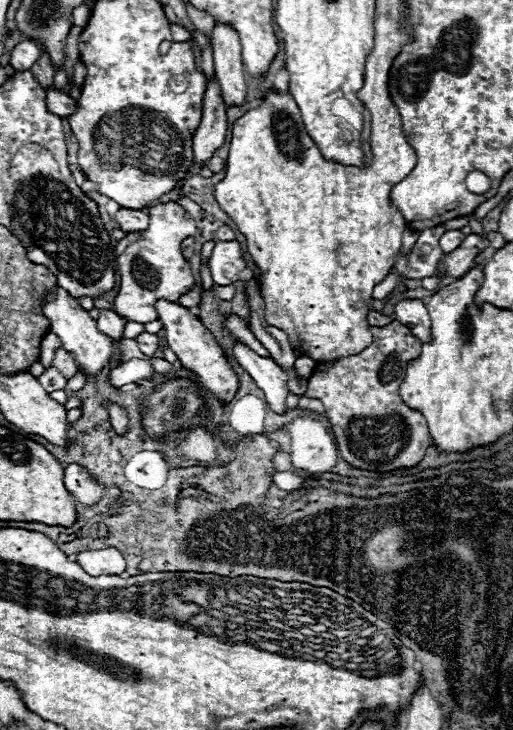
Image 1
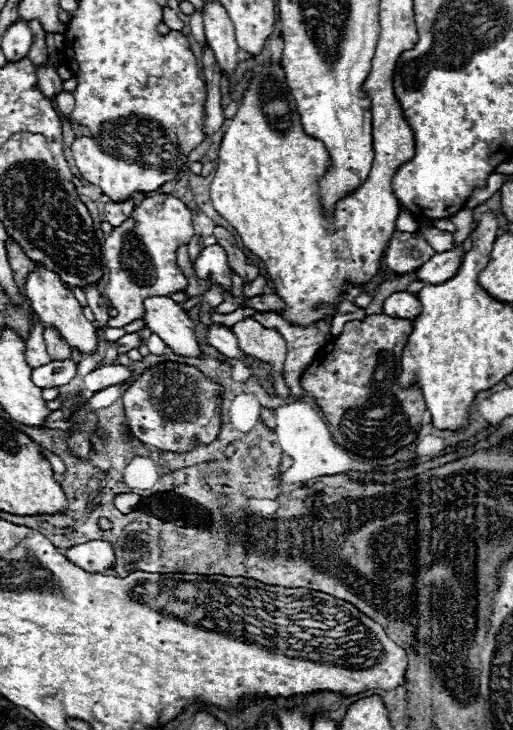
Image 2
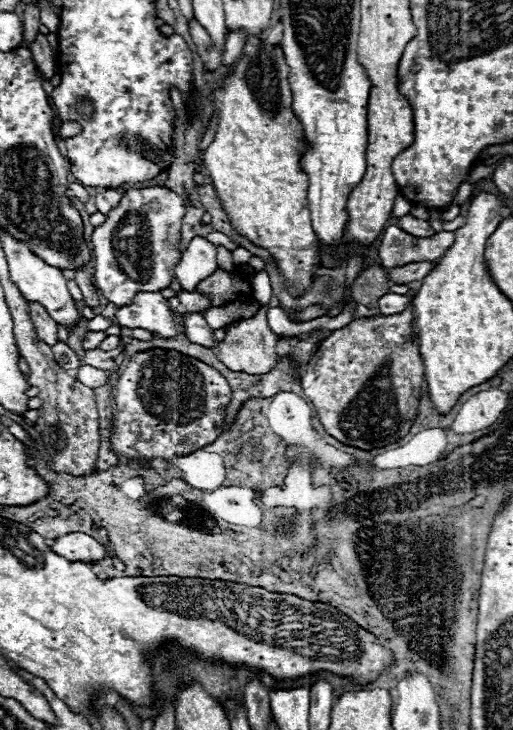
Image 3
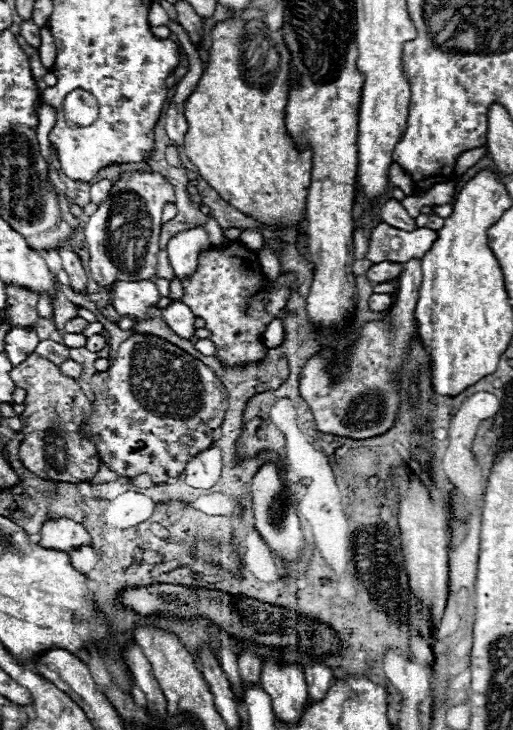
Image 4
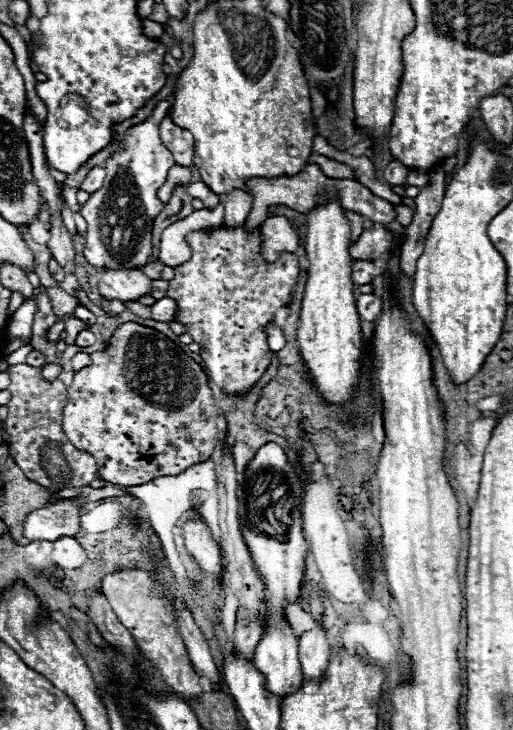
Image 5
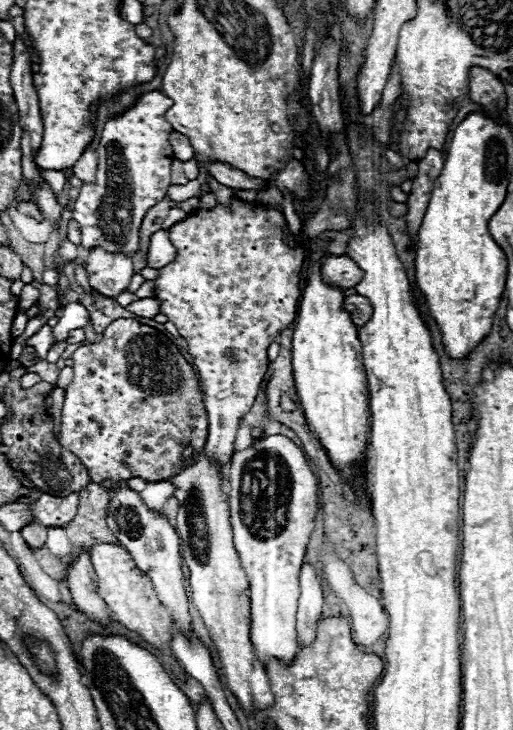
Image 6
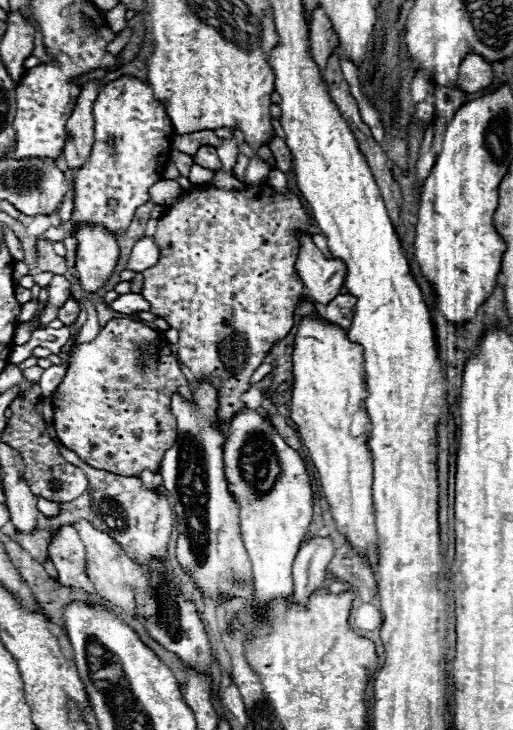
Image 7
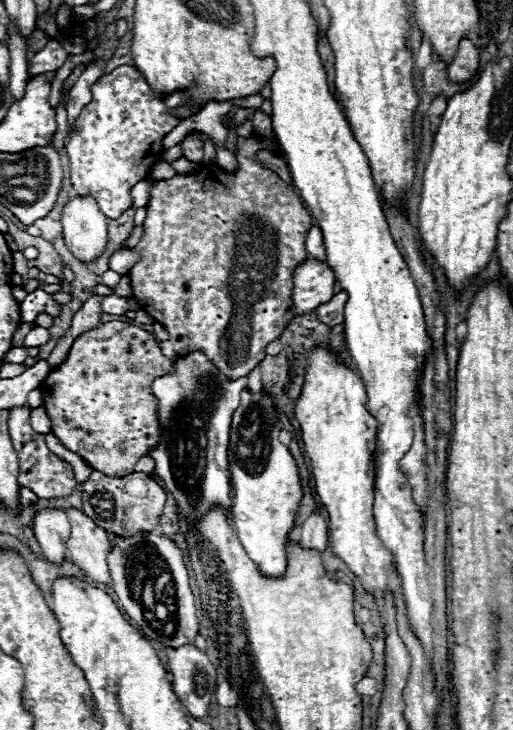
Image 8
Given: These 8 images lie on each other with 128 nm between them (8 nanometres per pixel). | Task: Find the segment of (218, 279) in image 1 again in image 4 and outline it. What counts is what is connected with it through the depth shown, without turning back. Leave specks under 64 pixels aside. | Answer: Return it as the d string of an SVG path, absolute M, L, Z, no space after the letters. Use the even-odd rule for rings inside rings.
M196 226L188 232L176 234L166 246L174 274L180 280L190 278L198 270L200 252L206 248L210 248L210 240L208 240L208 234L202 226Z

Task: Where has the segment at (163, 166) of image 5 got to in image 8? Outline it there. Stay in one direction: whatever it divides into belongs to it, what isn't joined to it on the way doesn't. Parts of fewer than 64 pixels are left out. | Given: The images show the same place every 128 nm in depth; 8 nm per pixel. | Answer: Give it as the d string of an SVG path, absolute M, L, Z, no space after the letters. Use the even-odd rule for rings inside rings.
M120 66L104 74L92 86L92 102L76 120L78 132L70 134L66 154L70 156L70 182L76 196L92 196L100 212L116 220L132 208L132 186L146 180L152 166L162 160L162 140L178 126L172 108L184 104L184 92L170 94L166 100L156 100L148 82L134 66Z

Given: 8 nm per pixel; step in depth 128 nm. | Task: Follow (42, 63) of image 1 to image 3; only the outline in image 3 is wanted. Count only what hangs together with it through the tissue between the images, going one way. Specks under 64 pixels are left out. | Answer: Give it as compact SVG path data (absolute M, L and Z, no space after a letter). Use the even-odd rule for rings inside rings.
M24 6L24 14L22 14L22 22L24 22L24 40L26 46L30 46L36 36L38 36L38 28L40 28L40 10L36 6Z

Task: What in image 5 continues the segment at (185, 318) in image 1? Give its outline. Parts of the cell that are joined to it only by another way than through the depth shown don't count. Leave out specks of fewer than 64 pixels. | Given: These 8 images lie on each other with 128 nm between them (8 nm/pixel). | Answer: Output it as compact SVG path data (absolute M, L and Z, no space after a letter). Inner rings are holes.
M104 270L98 290L106 300L134 302L142 296L150 296L152 280L142 270Z

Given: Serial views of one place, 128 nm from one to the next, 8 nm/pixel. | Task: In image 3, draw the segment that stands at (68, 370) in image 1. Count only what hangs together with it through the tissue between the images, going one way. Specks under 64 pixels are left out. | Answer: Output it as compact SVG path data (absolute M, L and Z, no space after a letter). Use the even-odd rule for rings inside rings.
M30 302L30 316L36 328L36 334L42 342L46 342L48 346L54 346L58 342L58 326L56 322L48 316L48 312L44 310L44 306Z

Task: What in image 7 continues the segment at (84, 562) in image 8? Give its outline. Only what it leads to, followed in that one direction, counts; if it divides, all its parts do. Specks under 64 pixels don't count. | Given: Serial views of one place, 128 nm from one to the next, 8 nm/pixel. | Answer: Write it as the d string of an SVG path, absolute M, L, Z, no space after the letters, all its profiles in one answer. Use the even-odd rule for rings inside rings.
M80 520L76 524L76 530L80 534L80 540L84 542L86 548L86 560L88 560L88 578L92 580L98 596L102 596L106 602L118 606L122 612L130 614L132 618L138 618L138 610L136 610L136 588L146 592L150 586L150 580L146 578L144 570L130 560L124 550L120 548L120 544L116 540L112 540L106 532L96 530L90 522Z

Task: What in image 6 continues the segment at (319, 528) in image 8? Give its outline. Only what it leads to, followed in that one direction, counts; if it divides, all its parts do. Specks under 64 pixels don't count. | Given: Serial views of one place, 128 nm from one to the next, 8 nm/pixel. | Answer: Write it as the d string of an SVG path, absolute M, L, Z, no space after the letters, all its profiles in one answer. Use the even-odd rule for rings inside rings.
M306 562L300 570L300 600L298 600L298 644L308 646L316 640L316 626L322 618L324 592L316 570Z

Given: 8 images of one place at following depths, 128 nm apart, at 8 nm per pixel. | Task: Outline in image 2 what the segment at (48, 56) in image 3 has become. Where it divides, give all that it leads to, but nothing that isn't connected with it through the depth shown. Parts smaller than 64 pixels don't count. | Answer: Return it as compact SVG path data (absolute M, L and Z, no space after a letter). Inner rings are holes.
M50 64L44 66L44 68L38 68L36 72L38 72L38 86L40 86L42 94L44 94L48 100L54 102L54 100L56 100L56 94L64 92L64 88L62 88L62 80L58 78L56 70L50 68Z

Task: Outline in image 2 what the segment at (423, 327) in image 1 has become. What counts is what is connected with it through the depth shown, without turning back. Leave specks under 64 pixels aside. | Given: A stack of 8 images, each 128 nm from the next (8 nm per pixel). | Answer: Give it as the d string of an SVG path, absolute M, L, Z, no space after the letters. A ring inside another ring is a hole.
M394 292L384 302L384 314L386 316L404 318L410 322L416 320L416 314L420 314L420 310L422 310L420 300L410 292Z

